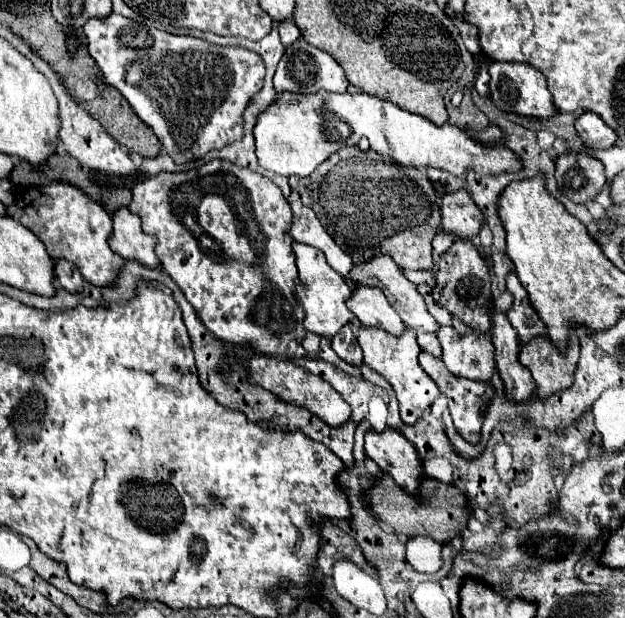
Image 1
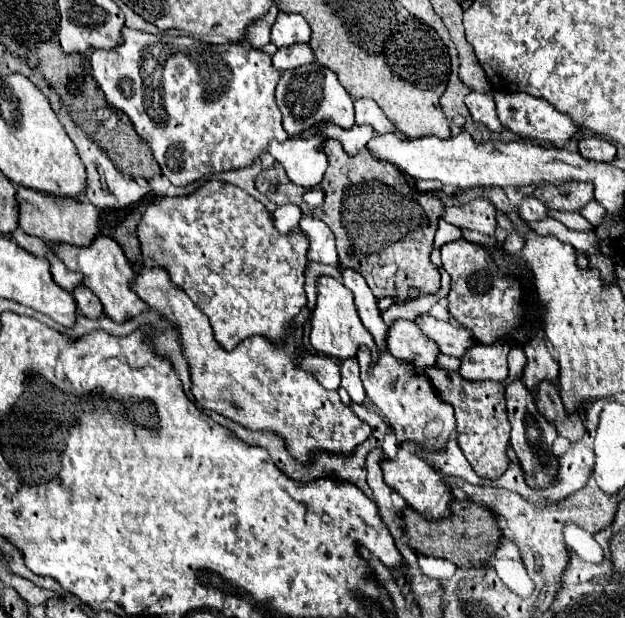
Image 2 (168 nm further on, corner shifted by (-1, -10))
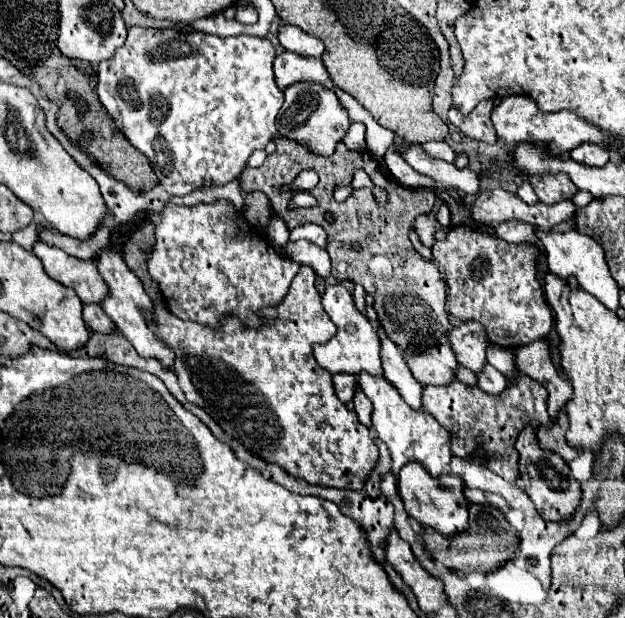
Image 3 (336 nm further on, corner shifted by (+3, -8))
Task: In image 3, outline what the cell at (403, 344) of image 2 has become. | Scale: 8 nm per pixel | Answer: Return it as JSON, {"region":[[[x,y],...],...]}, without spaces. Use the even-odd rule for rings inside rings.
{"region":[[[448,344],[432,346],[432,350],[404,350],[404,360],[412,376],[422,384],[448,384],[454,380],[458,362]]]}

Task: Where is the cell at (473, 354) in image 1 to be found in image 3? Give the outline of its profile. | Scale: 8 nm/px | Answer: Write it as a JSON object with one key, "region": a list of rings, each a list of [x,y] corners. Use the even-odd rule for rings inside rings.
{"region":[[[492,364],[484,366],[484,370],[476,374],[476,378],[478,378],[478,388],[488,394],[500,394],[506,388],[506,376],[498,372]]]}

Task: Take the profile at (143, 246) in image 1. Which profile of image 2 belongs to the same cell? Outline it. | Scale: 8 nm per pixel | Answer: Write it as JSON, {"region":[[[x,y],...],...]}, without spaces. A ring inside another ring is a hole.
{"region":[[[142,268],[136,274],[134,288],[140,300],[162,314],[178,330],[182,354],[188,360],[192,378],[190,392],[202,408],[214,410],[244,428],[278,434],[284,440],[288,454],[304,466],[314,462],[316,452],[352,456],[356,446],[366,442],[372,434],[370,426],[340,402],[338,392],[322,388],[312,372],[302,370],[292,360],[300,350],[306,350],[302,344],[304,324],[310,318],[310,310],[306,306],[296,320],[292,320],[296,330],[284,340],[282,348],[264,336],[252,336],[226,352],[216,344],[204,312],[196,308],[184,290],[170,284],[168,274],[162,268]]]}

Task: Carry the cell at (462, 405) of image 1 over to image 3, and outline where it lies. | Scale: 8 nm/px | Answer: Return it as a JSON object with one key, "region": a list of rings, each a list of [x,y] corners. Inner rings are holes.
{"region":[[[516,360],[514,378],[508,378],[508,390],[504,390],[504,394],[484,394],[478,386],[466,386],[458,380],[452,380],[448,386],[424,386],[422,390],[424,410],[452,432],[452,454],[476,460],[476,450],[484,450],[484,458],[476,462],[506,482],[514,482],[518,476],[518,452],[514,450],[514,442],[520,430],[528,424],[534,428],[542,424],[552,426],[546,412],[546,398],[548,392],[538,382],[532,382],[526,374],[516,370]]]}

